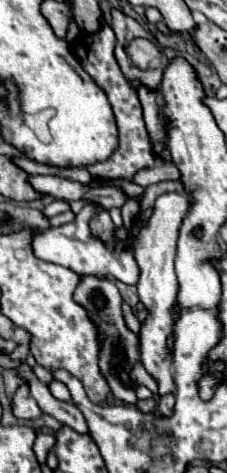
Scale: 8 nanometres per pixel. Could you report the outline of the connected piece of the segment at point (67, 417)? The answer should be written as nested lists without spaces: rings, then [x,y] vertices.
[[[21,365],[19,369],[19,375],[29,383],[31,387],[31,397],[37,401],[37,405],[41,407],[43,413],[55,417],[57,421],[61,421],[63,425],[75,429],[77,433],[81,435],[89,435],[89,429],[87,429],[87,423],[85,423],[85,417],[83,413],[79,413],[79,409],[73,405],[73,403],[63,403],[59,399],[55,399],[51,395],[51,391],[39,383],[39,379],[33,375],[33,371],[27,367],[27,365]]]

